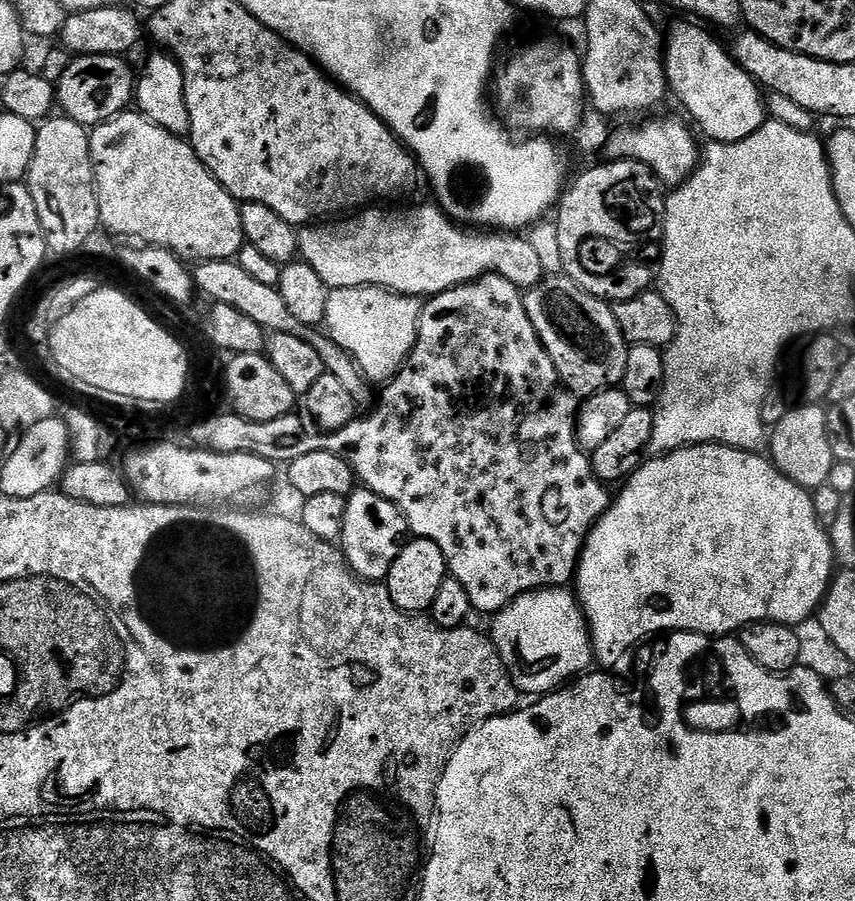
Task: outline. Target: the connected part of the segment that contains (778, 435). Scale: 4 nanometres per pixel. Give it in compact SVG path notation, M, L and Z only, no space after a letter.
M793 407L784 415L782 422L771 425L770 459L783 476L798 486L809 490L823 489L830 478L830 470L837 464L828 437L828 418L823 407L803 407Z

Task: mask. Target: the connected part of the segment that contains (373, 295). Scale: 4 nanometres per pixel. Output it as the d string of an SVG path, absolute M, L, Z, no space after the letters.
M334 288L328 293L324 324L327 335L332 337L343 352L352 357L356 367L369 381L384 382L399 372L416 341L421 307L421 301L417 297L401 296L399 292L390 292L386 288Z

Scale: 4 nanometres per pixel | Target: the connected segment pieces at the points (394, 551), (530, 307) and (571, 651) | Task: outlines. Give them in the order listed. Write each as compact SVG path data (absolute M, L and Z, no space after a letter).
M357 490L348 497L346 526L338 544L353 574L365 582L387 581L390 570L409 539L408 523L394 502L367 490Z
M563 274L545 275L540 283L527 289L524 296L526 314L556 367L559 383L565 389L569 388L579 398L592 398L603 388L611 384L619 385L624 376L624 358L626 355L626 341L622 330L618 330L618 322L612 313L612 304L606 300L599 300L594 294L582 290L574 281Z
M567 587L527 592L491 617L492 645L498 650L513 682L532 698L555 692L593 667L592 636L580 601Z

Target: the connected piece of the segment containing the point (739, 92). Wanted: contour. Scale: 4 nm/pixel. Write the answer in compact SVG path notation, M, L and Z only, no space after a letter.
M676 24L666 32L664 68L668 71L671 95L680 99L681 106L696 119L695 127L700 127L709 141L717 144L742 142L765 127L767 120L764 119L768 116L764 109L765 93L756 79L737 64L735 55L729 49L727 52L707 32L707 27L696 24Z

